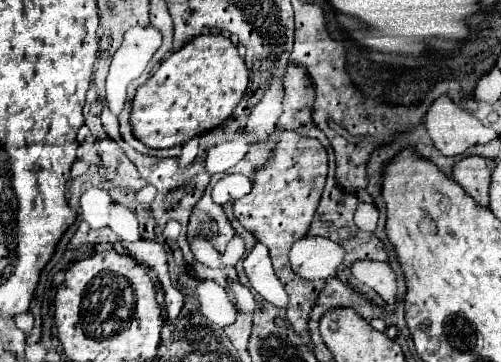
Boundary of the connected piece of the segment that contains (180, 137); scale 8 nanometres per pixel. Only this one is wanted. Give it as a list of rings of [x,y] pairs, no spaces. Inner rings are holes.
[[[202,34],[170,54],[132,100],[130,126],[148,148],[182,146],[190,138],[222,126],[248,88],[244,58],[222,34]]]

